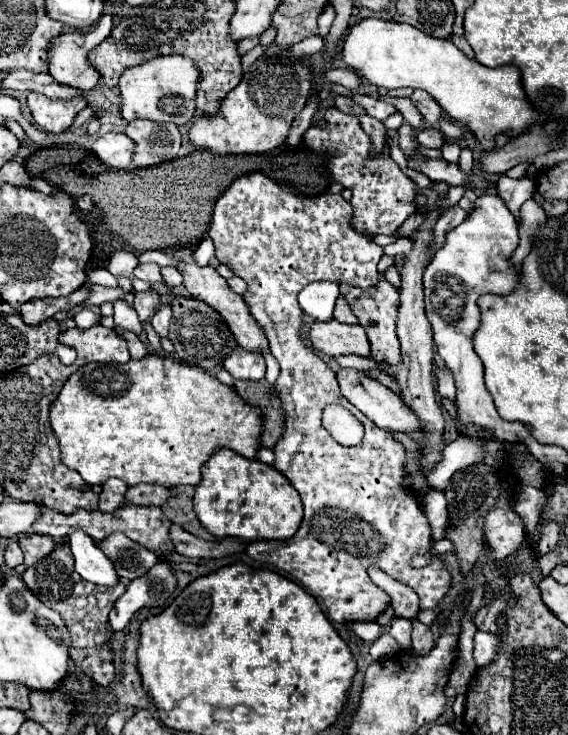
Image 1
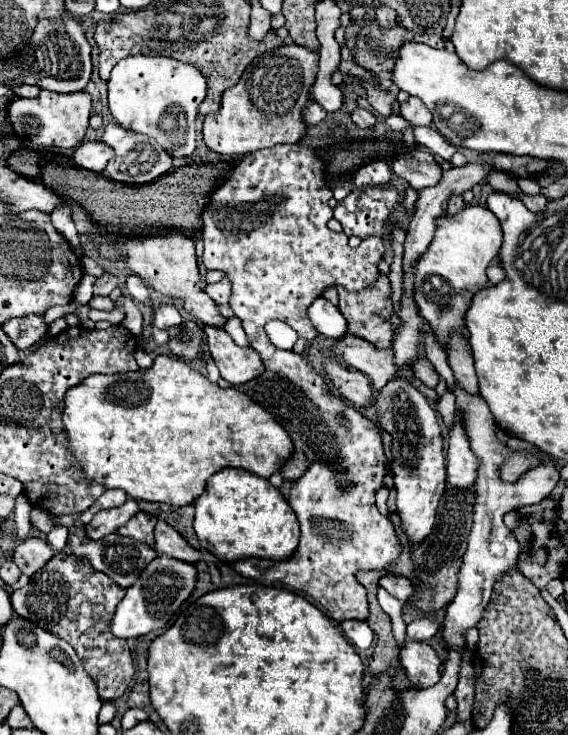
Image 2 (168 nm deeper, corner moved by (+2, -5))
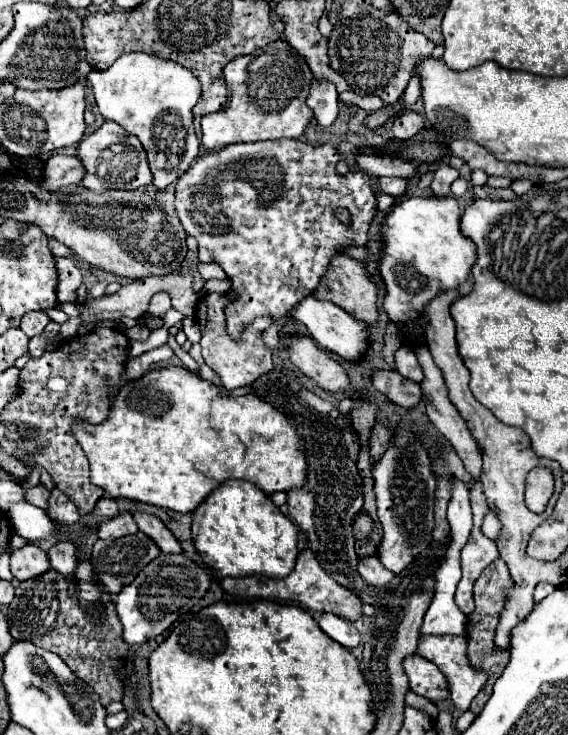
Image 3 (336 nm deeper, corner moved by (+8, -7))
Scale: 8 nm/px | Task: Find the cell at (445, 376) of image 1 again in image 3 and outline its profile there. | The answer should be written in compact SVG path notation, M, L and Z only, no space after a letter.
M402 346L394 352L394 368L396 372L400 372L404 378L410 378L414 382L418 382L420 378L424 378L422 368L414 356L414 352L408 346Z

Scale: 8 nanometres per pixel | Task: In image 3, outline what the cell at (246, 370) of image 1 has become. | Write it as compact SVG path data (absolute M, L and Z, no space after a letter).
M206 294L200 298L198 308L196 308L196 320L202 328L202 356L204 362L222 378L222 384L228 390L240 388L240 386L248 386L254 380L258 380L260 376L268 374L272 370L272 352L270 348L262 342L262 332L272 324L270 318L262 316L256 318L254 322L244 324L240 338L232 338L226 332L226 316L224 316L224 308L232 302L234 298L230 294Z

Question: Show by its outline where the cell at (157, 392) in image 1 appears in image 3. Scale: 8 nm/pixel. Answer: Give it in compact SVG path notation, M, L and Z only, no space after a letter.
M180 366L154 370L124 384L116 396L116 404L110 408L108 420L98 426L76 420L74 436L90 460L90 478L94 486L104 488L112 498L122 496L182 514L194 512L196 506L226 480L248 480L266 496L290 492L306 484L308 462L304 456L304 442L294 424L280 410L254 394L224 398L218 386Z

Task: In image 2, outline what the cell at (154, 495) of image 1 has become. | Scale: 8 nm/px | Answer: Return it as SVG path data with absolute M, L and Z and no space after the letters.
M128 498L122 506L102 510L98 516L94 516L94 520L86 526L86 536L92 540L100 540L100 538L116 532L122 524L126 524L138 512L140 512L138 502L134 498Z

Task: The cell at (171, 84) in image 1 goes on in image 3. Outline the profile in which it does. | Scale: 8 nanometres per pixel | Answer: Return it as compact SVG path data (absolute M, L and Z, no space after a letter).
M136 52L120 56L106 70L92 70L88 82L92 84L100 114L142 142L156 190L164 190L190 168L200 152L192 124L192 108L200 98L200 82L190 70L176 62Z

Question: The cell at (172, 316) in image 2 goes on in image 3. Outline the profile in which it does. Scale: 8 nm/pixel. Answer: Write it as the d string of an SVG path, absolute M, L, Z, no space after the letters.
M158 292L158 294L152 296L148 312L150 312L152 316L156 316L156 318L162 318L170 308L172 308L172 306L170 306L170 296L168 296L166 292Z

